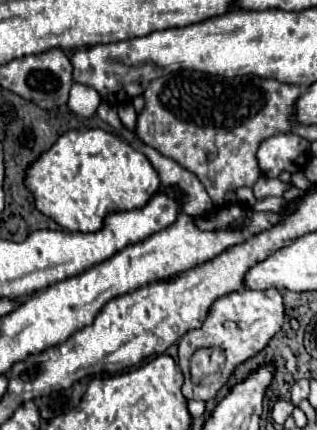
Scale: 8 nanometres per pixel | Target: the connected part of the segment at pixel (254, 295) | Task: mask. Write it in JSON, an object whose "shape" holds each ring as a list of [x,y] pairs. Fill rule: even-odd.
{"shape":[[[271,288],[271,290],[241,290],[241,292],[233,292],[233,294],[227,294],[227,296],[219,298],[211,306],[211,312],[209,312],[207,320],[203,322],[203,326],[199,330],[189,330],[179,340],[179,366],[185,374],[185,384],[183,384],[185,398],[205,400],[205,402],[209,398],[215,398],[215,394],[227,384],[233,370],[237,366],[241,366],[243,362],[247,362],[249,358],[257,356],[271,342],[271,338],[281,330],[283,318],[285,318],[285,308],[283,308],[281,292],[277,288]],[[209,346],[223,350],[227,362],[221,368],[221,374],[211,376],[209,382],[203,382],[203,384],[195,386],[191,382],[191,374],[189,374],[189,358],[199,348],[209,348]]]}

